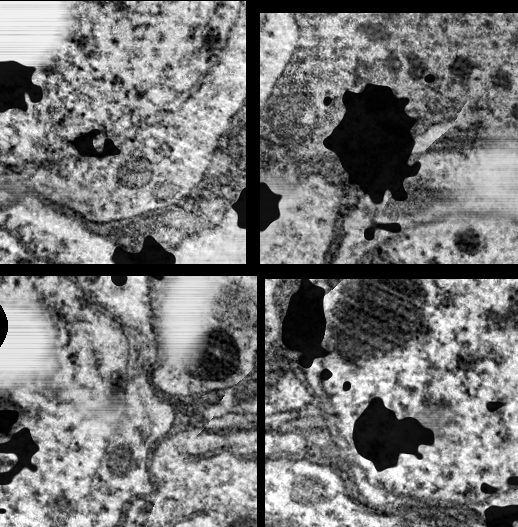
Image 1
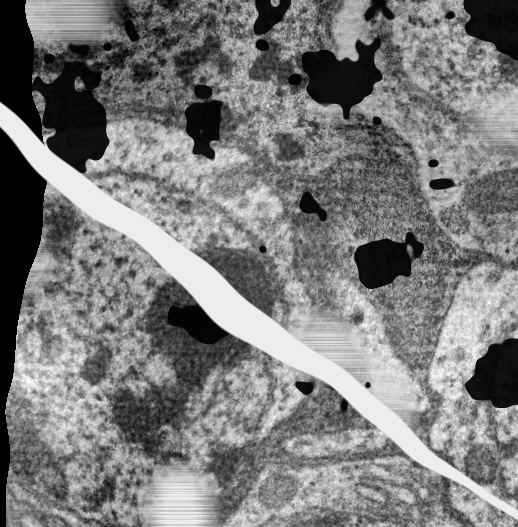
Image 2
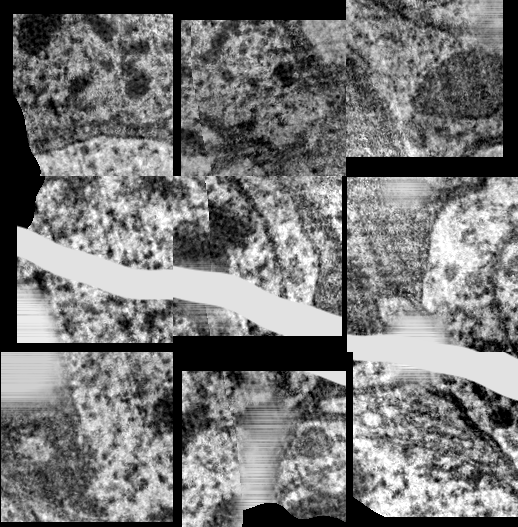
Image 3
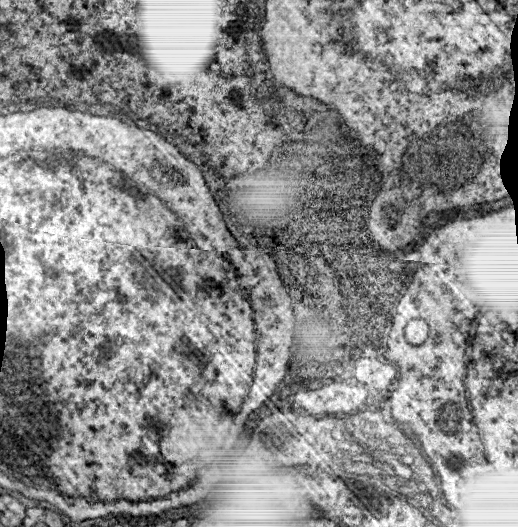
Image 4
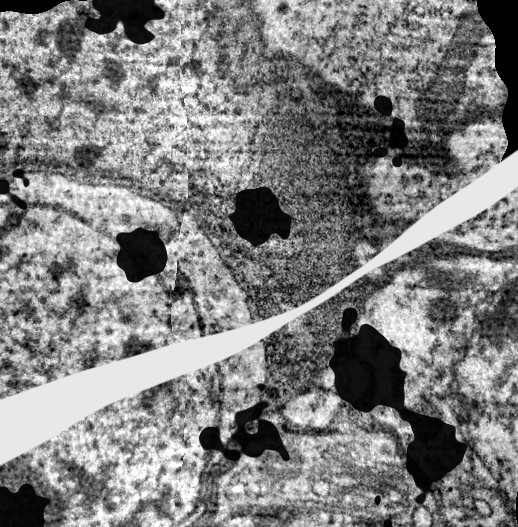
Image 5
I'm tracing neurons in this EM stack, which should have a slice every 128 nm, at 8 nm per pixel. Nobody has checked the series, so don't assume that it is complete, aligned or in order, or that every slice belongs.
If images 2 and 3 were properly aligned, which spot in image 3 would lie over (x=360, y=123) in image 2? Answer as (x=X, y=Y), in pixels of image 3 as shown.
(x=316, y=80)

